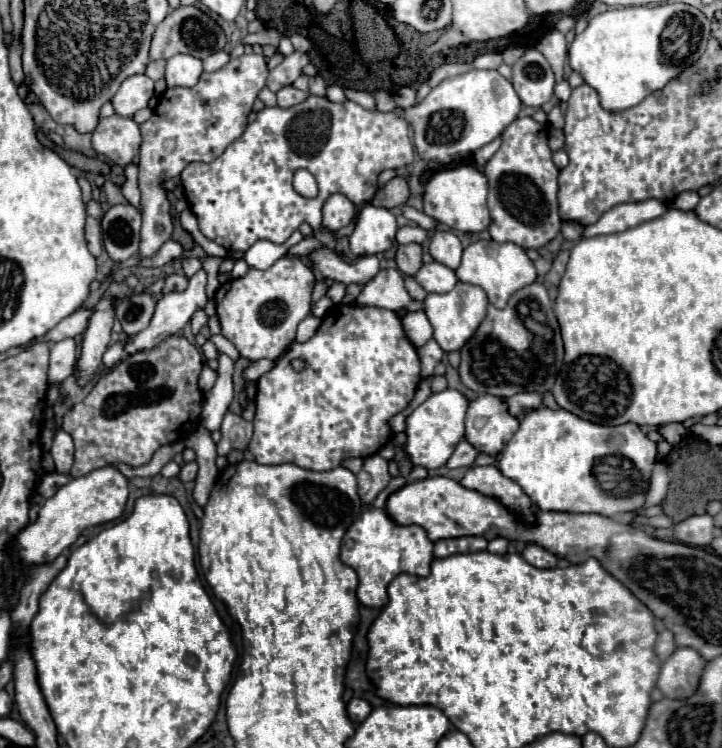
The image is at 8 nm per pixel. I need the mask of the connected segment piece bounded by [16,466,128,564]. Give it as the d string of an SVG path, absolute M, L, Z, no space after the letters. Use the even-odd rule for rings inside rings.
M104 466L92 470L80 478L72 478L52 498L40 506L38 520L28 524L16 536L16 554L24 564L44 564L60 556L68 546L76 542L88 526L98 526L120 518L126 510L128 500L128 478L116 466Z

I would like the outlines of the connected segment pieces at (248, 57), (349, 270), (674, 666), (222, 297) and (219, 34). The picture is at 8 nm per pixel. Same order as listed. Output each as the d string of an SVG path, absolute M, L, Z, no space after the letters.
M260 52L242 54L232 58L224 68L216 72L204 72L196 86L192 88L168 88L158 98L158 106L154 108L152 116L140 124L142 132L142 146L140 146L140 162L138 162L138 188L140 188L140 212L142 212L142 240L140 240L140 256L148 258L154 256L156 250L170 240L172 234L172 218L170 218L170 202L168 192L164 190L164 182L182 174L182 170L190 162L212 162L218 158L228 144L232 144L248 124L248 114L252 112L254 100L258 92L266 86L268 66Z
M330 248L312 252L310 254L310 260L316 262L316 266L320 268L320 272L324 274L324 278L330 278L334 282L340 282L344 286L350 286L350 284L366 284L380 270L380 264L378 264L378 258L376 256L362 256L354 264L348 264L348 262L340 260L334 254L334 250L330 250Z
M678 648L662 664L658 688L666 698L690 698L698 690L704 664L704 658L696 650Z
M282 256L268 270L250 268L246 276L222 284L214 296L222 336L252 362L260 358L278 358L282 350L294 342L296 326L310 314L314 282L310 266L296 256Z
M182 6L174 12L170 12L162 24L154 30L152 36L152 48L150 48L150 60L160 60L160 58L170 58L174 54L190 54L200 60L208 58L210 54L224 50L226 46L226 36L222 28L212 20L208 14L204 14L196 6Z

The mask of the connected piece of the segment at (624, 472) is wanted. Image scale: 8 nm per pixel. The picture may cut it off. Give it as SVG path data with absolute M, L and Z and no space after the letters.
M542 406L522 418L518 432L502 450L498 468L518 482L540 510L598 512L612 518L644 506L654 460L656 444L638 424L598 426L568 410Z

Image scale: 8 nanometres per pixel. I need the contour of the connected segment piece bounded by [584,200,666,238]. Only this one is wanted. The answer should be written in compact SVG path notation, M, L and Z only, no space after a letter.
M658 200L654 202L626 202L626 204L618 204L614 208L610 208L608 212L602 214L602 218L584 228L584 236L592 238L598 234L614 234L614 232L624 232L632 226L638 226L638 222L642 220L650 220L650 218L658 218L666 212L666 206Z

